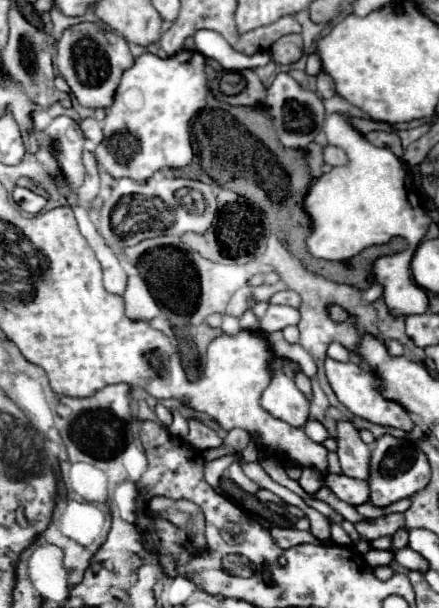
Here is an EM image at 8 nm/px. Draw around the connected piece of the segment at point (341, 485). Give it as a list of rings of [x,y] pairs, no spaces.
[[[328,475],[328,487],[338,499],[350,505],[362,505],[370,499],[370,487],[366,487],[366,481],[360,479],[352,479],[346,475]]]

